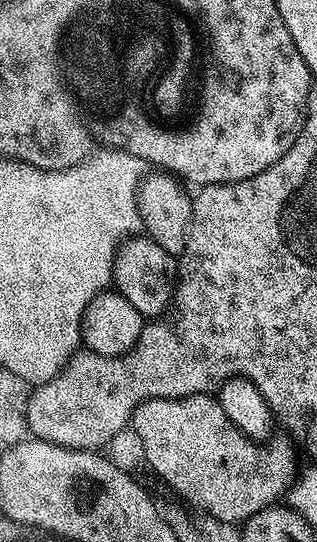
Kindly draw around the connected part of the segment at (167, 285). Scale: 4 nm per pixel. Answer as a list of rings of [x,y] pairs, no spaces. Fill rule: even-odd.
[[[134,235],[122,241],[113,260],[113,285],[139,315],[146,319],[156,319],[166,312],[173,302],[173,291],[177,279],[178,258],[172,257],[159,243],[147,235]]]

